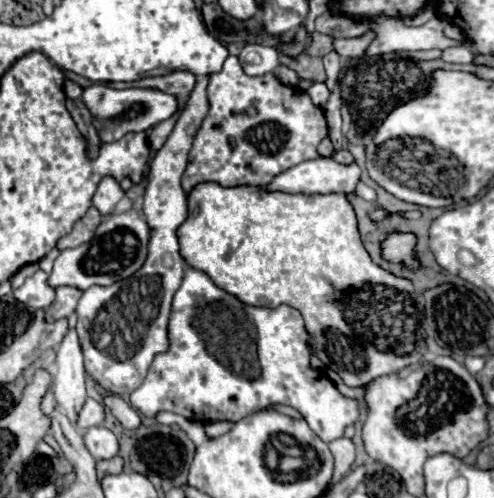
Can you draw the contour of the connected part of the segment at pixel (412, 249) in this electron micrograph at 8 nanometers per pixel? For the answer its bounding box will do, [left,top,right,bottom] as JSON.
[380,231,422,271]

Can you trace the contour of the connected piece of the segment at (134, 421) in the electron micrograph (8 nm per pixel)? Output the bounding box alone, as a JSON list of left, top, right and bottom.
[104,395,140,429]

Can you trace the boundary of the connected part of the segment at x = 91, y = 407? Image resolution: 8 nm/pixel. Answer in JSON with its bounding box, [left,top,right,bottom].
[76,399,106,429]

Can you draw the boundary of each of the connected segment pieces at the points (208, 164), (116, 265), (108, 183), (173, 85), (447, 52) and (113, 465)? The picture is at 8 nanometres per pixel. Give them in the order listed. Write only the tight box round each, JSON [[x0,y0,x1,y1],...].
[[182,57,328,193],[48,209,150,291],[92,177,126,215],[109,71,196,107],[442,47,474,63],[96,457,122,479]]

